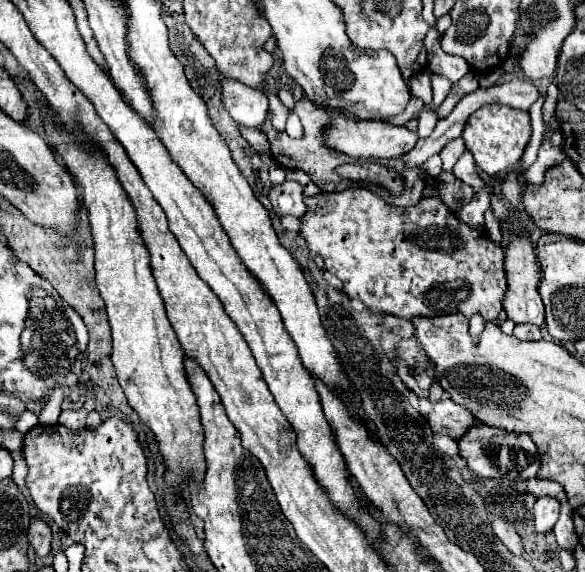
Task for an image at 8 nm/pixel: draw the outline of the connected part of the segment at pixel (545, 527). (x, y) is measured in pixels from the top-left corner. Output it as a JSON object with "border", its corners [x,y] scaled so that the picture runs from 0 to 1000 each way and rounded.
{"border":[[[926,869],[913,879],[913,925],[916,932],[944,928],[947,914],[954,911],[957,879],[947,876],[947,869]]]}

